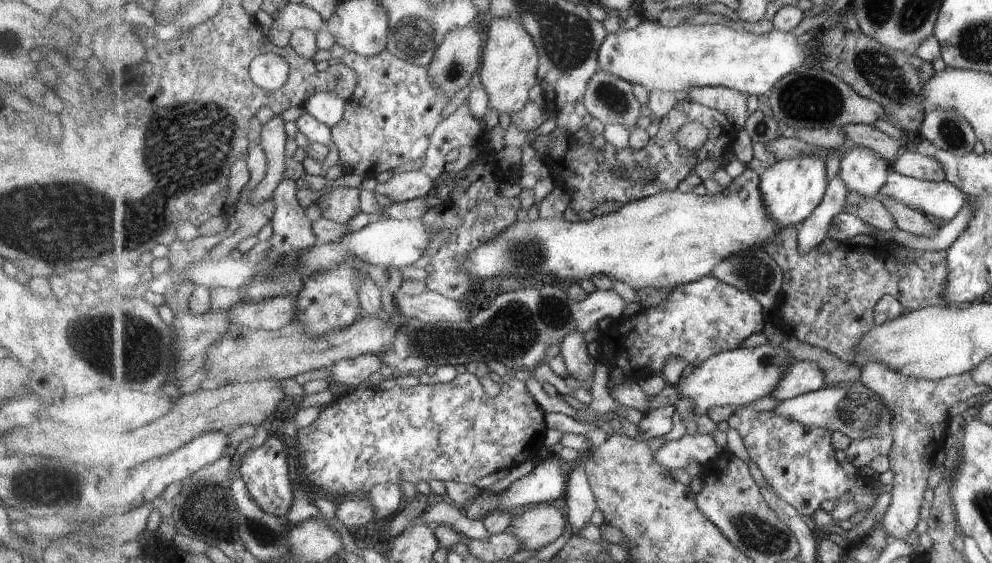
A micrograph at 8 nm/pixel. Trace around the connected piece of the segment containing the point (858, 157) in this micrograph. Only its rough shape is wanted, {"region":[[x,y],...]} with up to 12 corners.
{"region":[[855,145],[841,161],[847,188],[876,198],[891,162]]}

